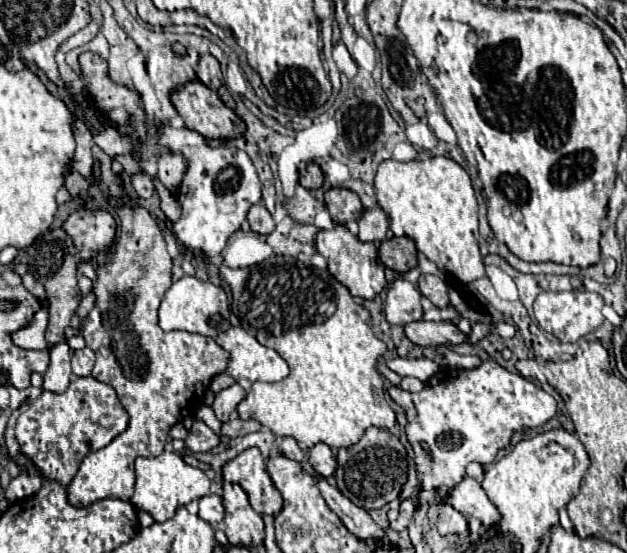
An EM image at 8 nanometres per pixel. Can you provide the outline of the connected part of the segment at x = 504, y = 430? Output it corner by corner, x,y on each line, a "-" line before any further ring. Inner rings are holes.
482,363
476,369
442,369
424,383
420,393
400,397
402,407
388,394
392,384
383,377
384,397
396,413
406,411
406,437
414,449
416,459
426,459
426,479
418,479
418,495
400,503
398,523
408,527
412,515
422,505
442,505
448,493
464,479
468,463
476,461
488,465
496,453
510,443
514,431
524,427
540,427
556,415
556,401
552,395
536,387
522,375
508,373
498,363
-
420,441
430,445
430,455
424,453

